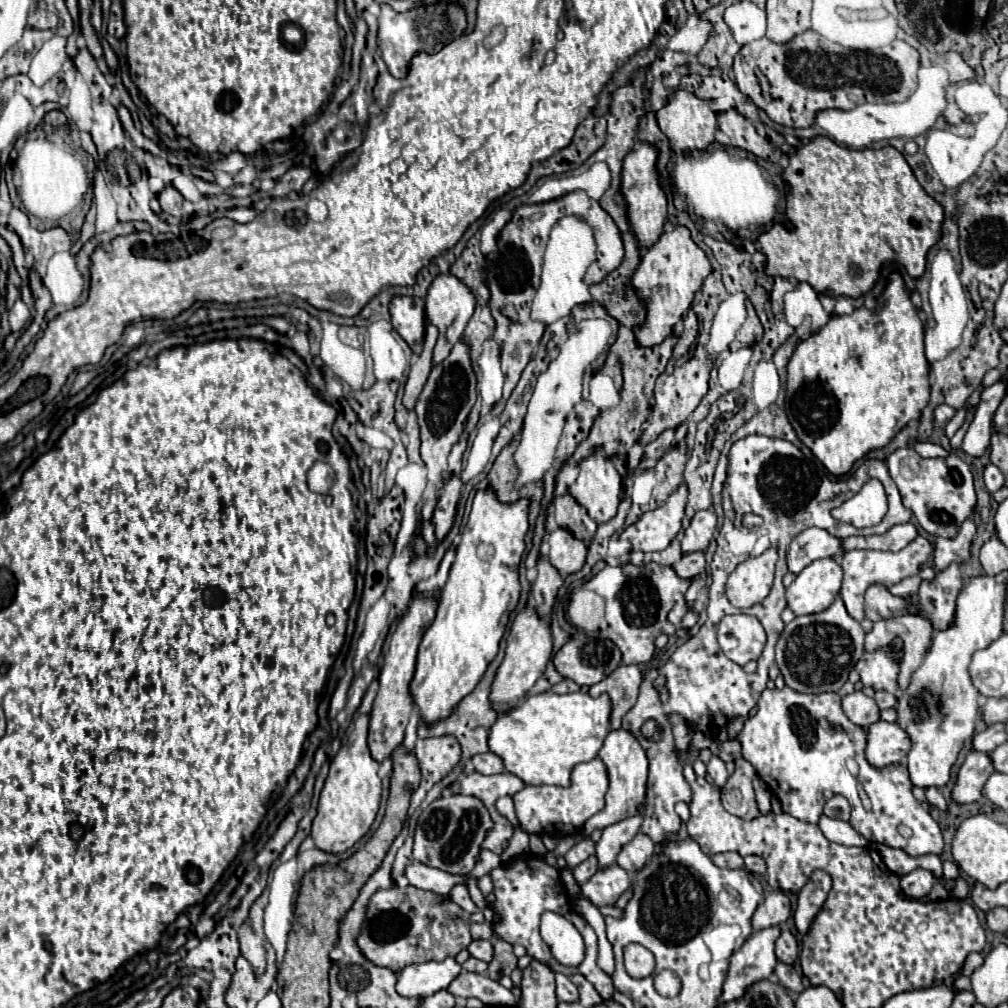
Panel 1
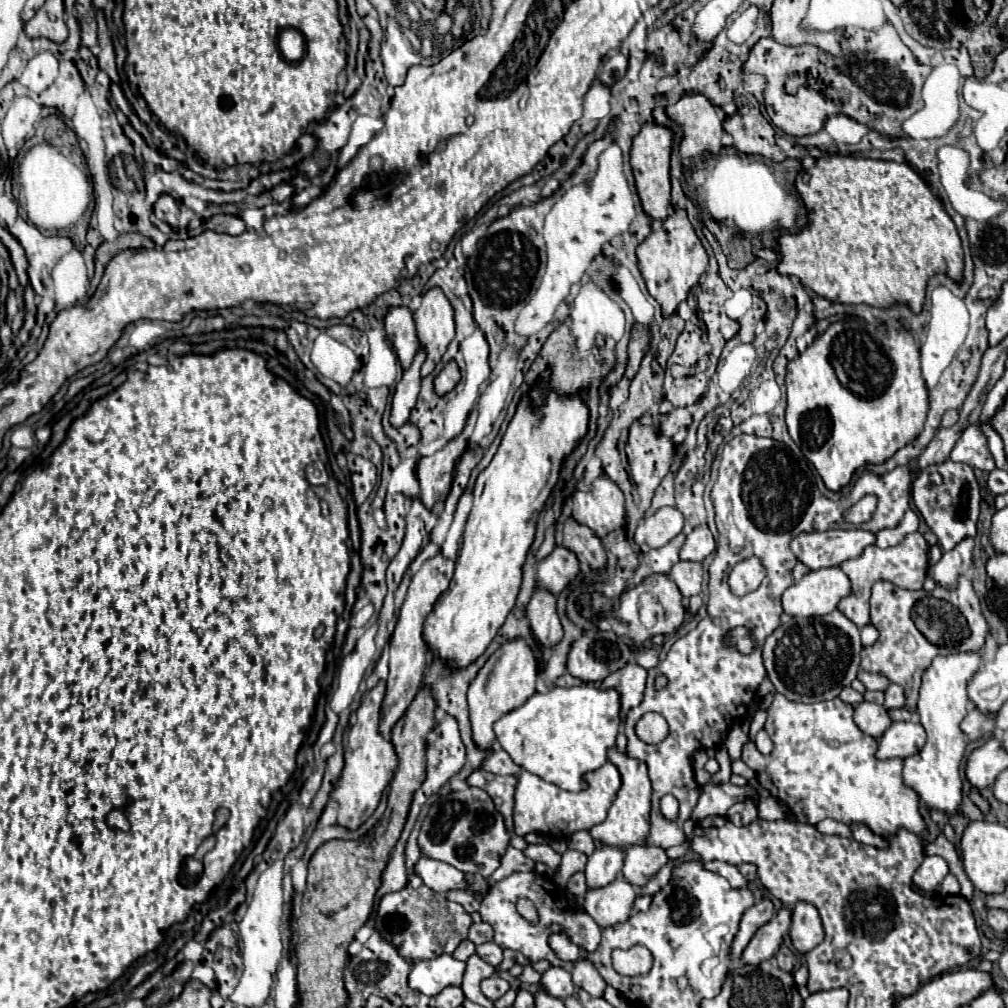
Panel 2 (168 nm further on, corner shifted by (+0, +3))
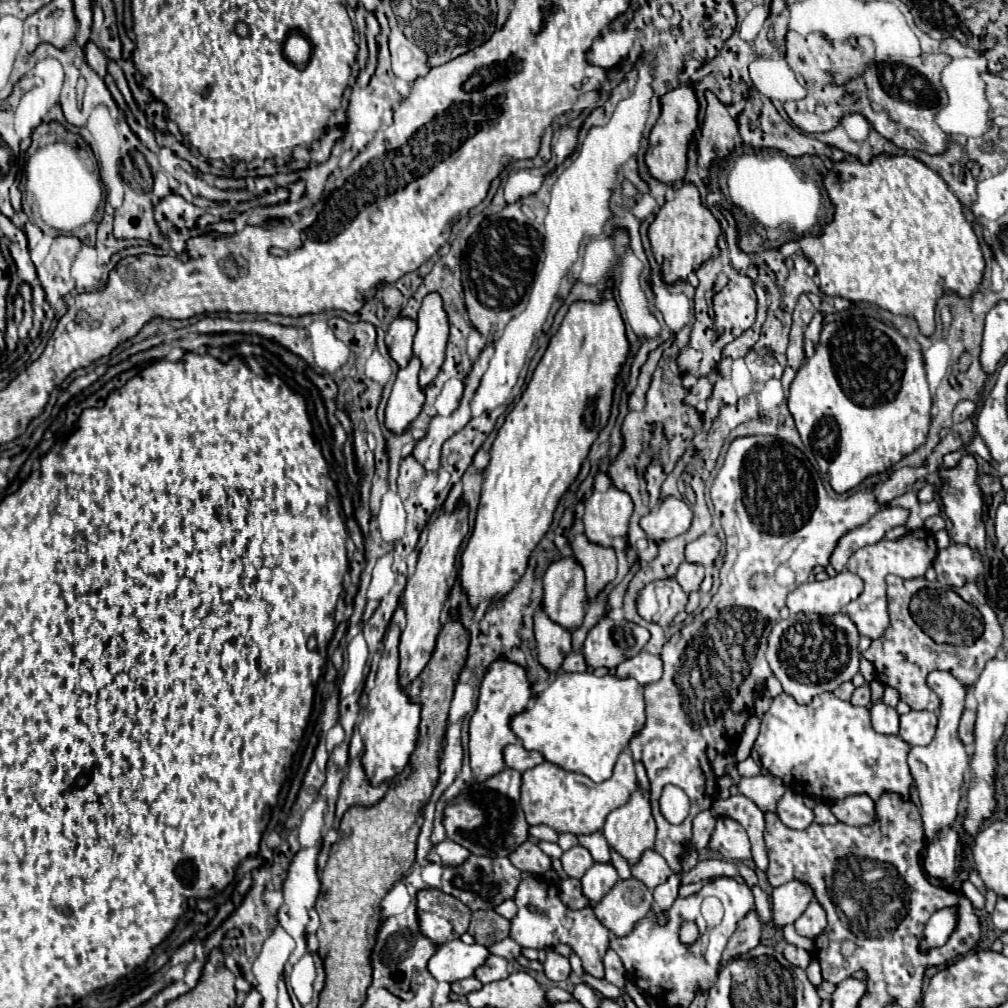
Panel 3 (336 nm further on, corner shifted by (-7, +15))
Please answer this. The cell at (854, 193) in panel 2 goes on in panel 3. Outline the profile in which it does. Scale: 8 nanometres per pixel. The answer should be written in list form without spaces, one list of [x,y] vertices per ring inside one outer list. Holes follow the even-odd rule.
[[[875,155],[867,165],[859,159],[837,161],[823,175],[825,189],[835,207],[833,221],[823,225],[821,235],[805,235],[797,243],[803,255],[817,267],[821,291],[829,297],[877,303],[895,315],[913,315],[923,335],[935,331],[935,301],[945,291],[969,297],[979,289],[985,261],[973,233],[963,217],[961,201],[953,195],[941,175],[909,155]]]

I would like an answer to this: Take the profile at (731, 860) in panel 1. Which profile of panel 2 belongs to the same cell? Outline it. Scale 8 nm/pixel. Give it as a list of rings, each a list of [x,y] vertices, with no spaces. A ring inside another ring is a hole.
[[[706,861],[704,863],[704,869],[710,869],[712,873],[718,873],[722,877],[728,879],[728,883],[734,887],[734,889],[746,889],[746,879],[740,875],[740,871],[730,865],[730,863],[724,863],[724,861]]]

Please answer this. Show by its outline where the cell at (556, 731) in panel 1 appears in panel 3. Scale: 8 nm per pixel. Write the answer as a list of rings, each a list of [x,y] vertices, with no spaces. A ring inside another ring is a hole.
[[[559,673],[549,687],[535,697],[533,707],[511,719],[511,731],[527,751],[537,751],[545,761],[603,783],[611,777],[617,755],[645,725],[645,705],[639,683],[631,677],[597,677],[585,673]]]

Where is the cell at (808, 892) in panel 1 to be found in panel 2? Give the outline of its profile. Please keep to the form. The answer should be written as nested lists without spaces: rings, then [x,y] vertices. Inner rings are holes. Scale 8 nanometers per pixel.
[[[798,901],[792,909],[792,925],[790,925],[790,939],[798,953],[808,953],[824,939],[822,921],[818,909],[806,901]]]

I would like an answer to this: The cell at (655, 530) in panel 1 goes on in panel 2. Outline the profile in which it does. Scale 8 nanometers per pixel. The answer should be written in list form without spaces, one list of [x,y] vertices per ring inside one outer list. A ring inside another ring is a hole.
[[[662,507],[654,515],[642,519],[636,529],[634,541],[640,545],[642,551],[664,547],[676,535],[682,533],[684,517],[676,507]]]

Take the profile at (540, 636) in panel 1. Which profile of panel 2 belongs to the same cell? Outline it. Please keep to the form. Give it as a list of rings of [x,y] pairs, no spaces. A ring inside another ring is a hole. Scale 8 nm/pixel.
[[[510,641],[504,643],[496,653],[492,653],[478,671],[478,677],[470,683],[468,689],[468,705],[470,705],[470,723],[472,723],[472,741],[482,751],[492,751],[496,745],[496,735],[492,731],[494,721],[502,715],[514,711],[516,707],[524,705],[536,693],[536,677],[538,677],[538,663],[528,647],[526,641]]]

